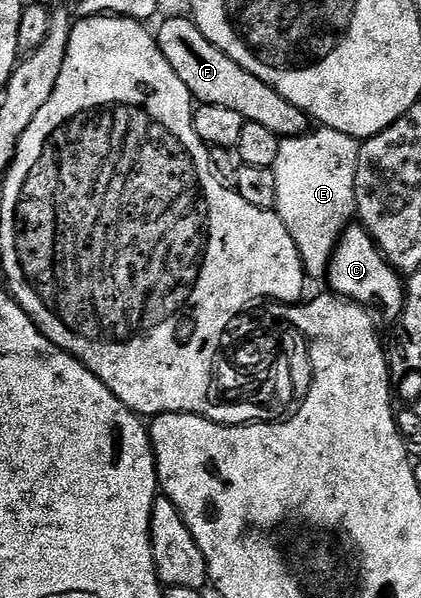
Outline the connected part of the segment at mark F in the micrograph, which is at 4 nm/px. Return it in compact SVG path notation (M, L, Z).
M190 17L165 19L157 29L157 41L165 60L169 60L173 72L181 76L181 84L189 88L196 103L233 108L233 112L241 112L244 122L261 124L281 140L308 133L309 119L304 110L298 110L296 106L289 104L289 100L285 100L285 96L278 94L272 86L253 76L228 54L221 52L221 48L213 45Z

